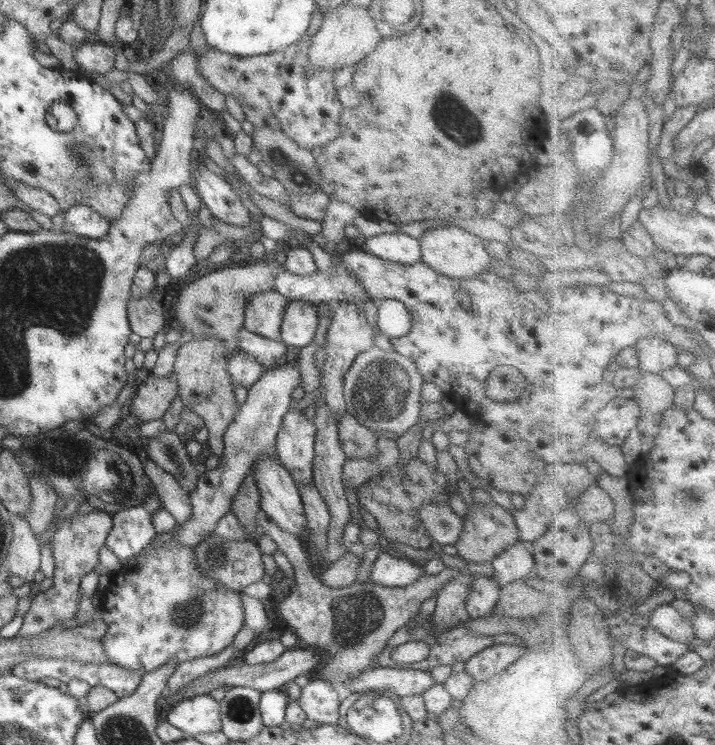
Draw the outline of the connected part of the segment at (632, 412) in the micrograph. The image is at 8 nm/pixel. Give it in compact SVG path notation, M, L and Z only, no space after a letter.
M620 396L596 414L596 436L612 446L622 447L640 422L642 407L636 398Z

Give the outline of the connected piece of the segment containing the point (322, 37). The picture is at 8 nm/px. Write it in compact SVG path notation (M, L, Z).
M344 1L340 7L334 8L324 15L320 30L312 38L312 44L307 51L312 67L318 69L342 69L354 67L366 58L378 46L382 35L376 29L376 21L369 8L353 7Z

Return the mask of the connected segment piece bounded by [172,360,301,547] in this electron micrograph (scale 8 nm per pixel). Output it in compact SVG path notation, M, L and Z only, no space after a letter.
M298 360L284 361L276 368L267 369L248 390L246 401L234 420L223 434L225 449L219 457L219 465L212 470L201 469L201 476L196 480L196 489L189 494L192 517L186 521L179 533L172 538L178 546L194 547L202 541L202 536L212 534L218 520L232 512L232 500L240 490L244 479L253 464L262 457L277 458L275 444L283 416L289 411L292 402L292 390L301 382Z

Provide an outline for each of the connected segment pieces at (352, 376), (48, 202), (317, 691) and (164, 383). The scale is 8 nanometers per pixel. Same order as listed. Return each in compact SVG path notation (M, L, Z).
M375 345L356 357L344 380L347 412L360 424L375 431L390 430L401 435L421 421L420 390L425 380L411 358L382 351Z
M15 180L8 181L7 186L14 193L14 196L29 209L38 210L49 217L56 216L59 212L64 211L56 198L46 190L32 188Z
M311 678L310 682L301 688L300 699L297 702L308 720L314 720L318 724L338 725L340 718L338 693L324 679Z
M174 372L166 377L150 374L143 383L136 385L136 392L126 409L144 423L158 420L164 416L176 395L178 383Z

